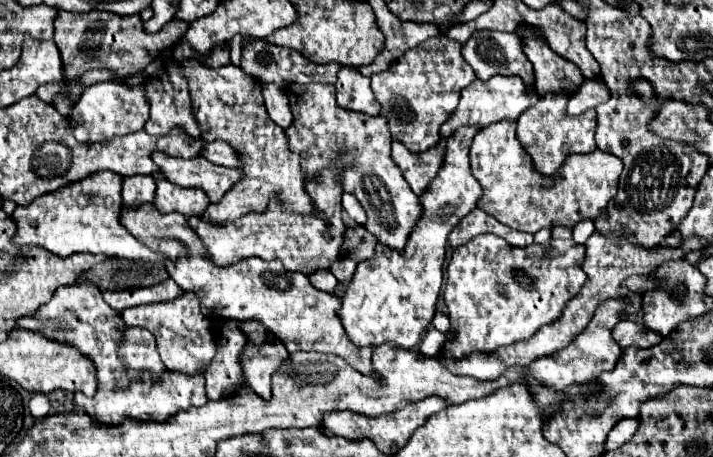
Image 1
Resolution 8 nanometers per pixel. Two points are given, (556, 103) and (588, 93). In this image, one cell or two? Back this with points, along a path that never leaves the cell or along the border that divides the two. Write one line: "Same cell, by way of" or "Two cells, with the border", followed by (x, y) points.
Two cells, with the border (573, 93), (573, 97), (569, 100), (567, 108), (569, 116), (583, 115), (587, 110), (590, 110), (591, 108), (596, 108)

